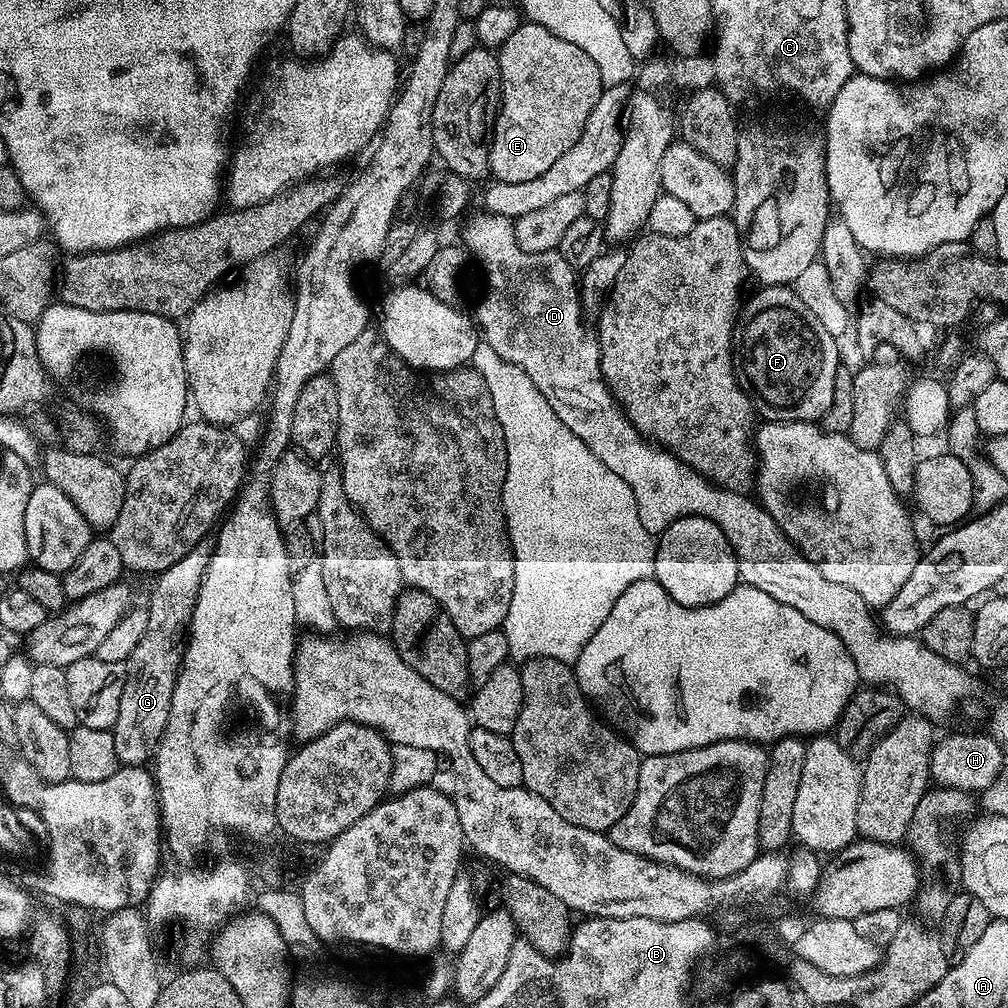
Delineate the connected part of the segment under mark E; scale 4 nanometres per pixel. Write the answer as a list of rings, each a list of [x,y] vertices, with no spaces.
[[[522,22],[510,38],[498,50],[500,58],[500,106],[496,109],[496,122],[492,126],[492,145],[488,148],[488,167],[491,175],[502,182],[530,182],[562,154],[578,142],[582,130],[586,126],[586,118],[590,118],[590,110],[598,102],[605,86],[600,77],[598,66],[594,66],[594,58],[586,54],[586,50],[578,50],[574,42],[566,42],[566,38],[558,38],[546,26]]]

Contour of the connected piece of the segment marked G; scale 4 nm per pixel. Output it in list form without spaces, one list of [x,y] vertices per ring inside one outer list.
[[[201,542],[190,550],[184,558],[178,560],[155,577],[152,584],[152,593],[148,596],[146,607],[146,634],[134,646],[134,654],[124,661],[124,685],[122,686],[122,702],[118,710],[118,718],[111,728],[114,738],[114,750],[118,750],[118,758],[124,766],[144,766],[156,755],[156,748],[160,745],[162,734],[166,730],[166,722],[170,718],[170,702],[174,694],[176,676],[180,673],[180,660],[184,657],[183,647],[188,635],[188,623],[192,621],[192,610],[196,605],[200,582],[208,565],[210,548],[207,543]]]

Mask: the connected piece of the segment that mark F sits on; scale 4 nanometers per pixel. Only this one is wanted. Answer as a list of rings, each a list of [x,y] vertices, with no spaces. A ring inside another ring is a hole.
[[[764,286],[739,309],[736,329],[732,331],[732,371],[736,373],[738,386],[748,396],[752,411],[768,422],[802,420],[816,422],[824,415],[834,398],[834,378],[842,366],[837,337],[831,336],[806,310],[806,305],[797,298],[788,286]]]

